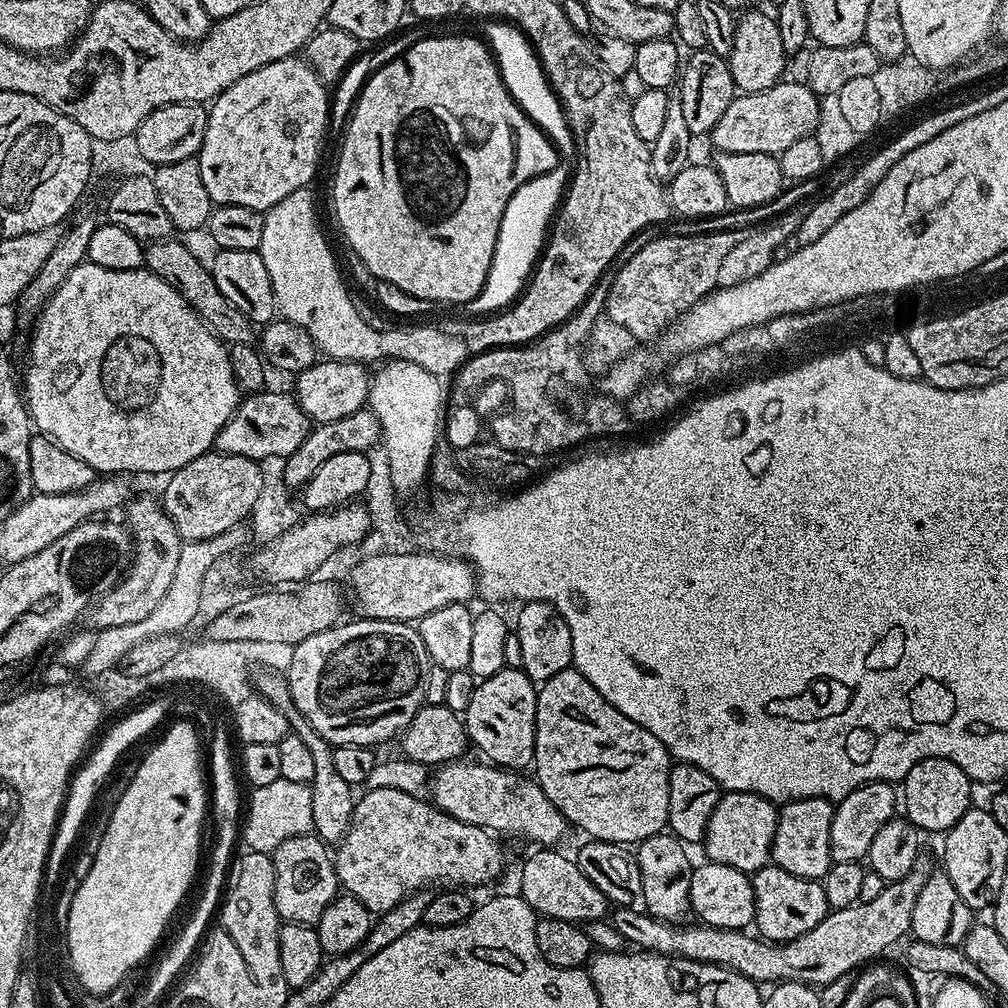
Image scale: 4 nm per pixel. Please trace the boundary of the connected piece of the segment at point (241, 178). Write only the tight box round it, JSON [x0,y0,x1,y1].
[198,55,328,213]

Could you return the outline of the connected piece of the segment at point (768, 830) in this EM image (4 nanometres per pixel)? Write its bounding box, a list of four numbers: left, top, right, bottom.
[702,792,777,872]

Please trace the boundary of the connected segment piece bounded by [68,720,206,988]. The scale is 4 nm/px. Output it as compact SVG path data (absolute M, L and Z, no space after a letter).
M180 720L177 724L169 723L163 729L164 737L149 750L143 753L138 770L134 778L126 786L126 794L118 798L118 806L114 806L114 814L102 834L102 842L98 846L98 854L94 854L94 866L90 866L90 874L78 881L77 892L71 896L69 904L68 944L69 958L75 968L80 968L90 986L110 986L114 978L119 978L124 969L136 970L140 963L152 952L152 947L160 940L168 919L176 912L176 907L184 900L192 879L196 876L196 863L200 860L200 831L204 828L204 812L206 816L206 772L200 769L200 740L196 737L196 728L186 721Z

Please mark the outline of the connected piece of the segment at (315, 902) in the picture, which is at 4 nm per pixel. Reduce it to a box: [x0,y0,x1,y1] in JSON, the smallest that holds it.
[270,834,338,925]

